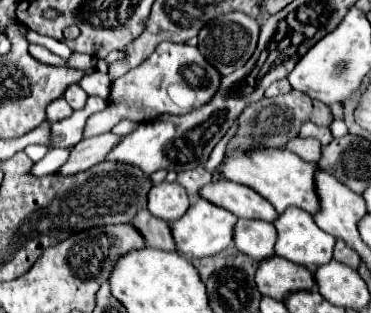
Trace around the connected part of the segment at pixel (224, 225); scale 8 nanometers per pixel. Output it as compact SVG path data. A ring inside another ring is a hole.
M196 199L190 209L182 215L180 221L174 221L170 225L172 229L172 237L176 243L176 251L180 255L186 255L190 259L194 257L208 257L214 253L220 253L222 249L226 249L232 243L232 229L236 225L238 217L234 217L230 211L212 205L206 199Z

